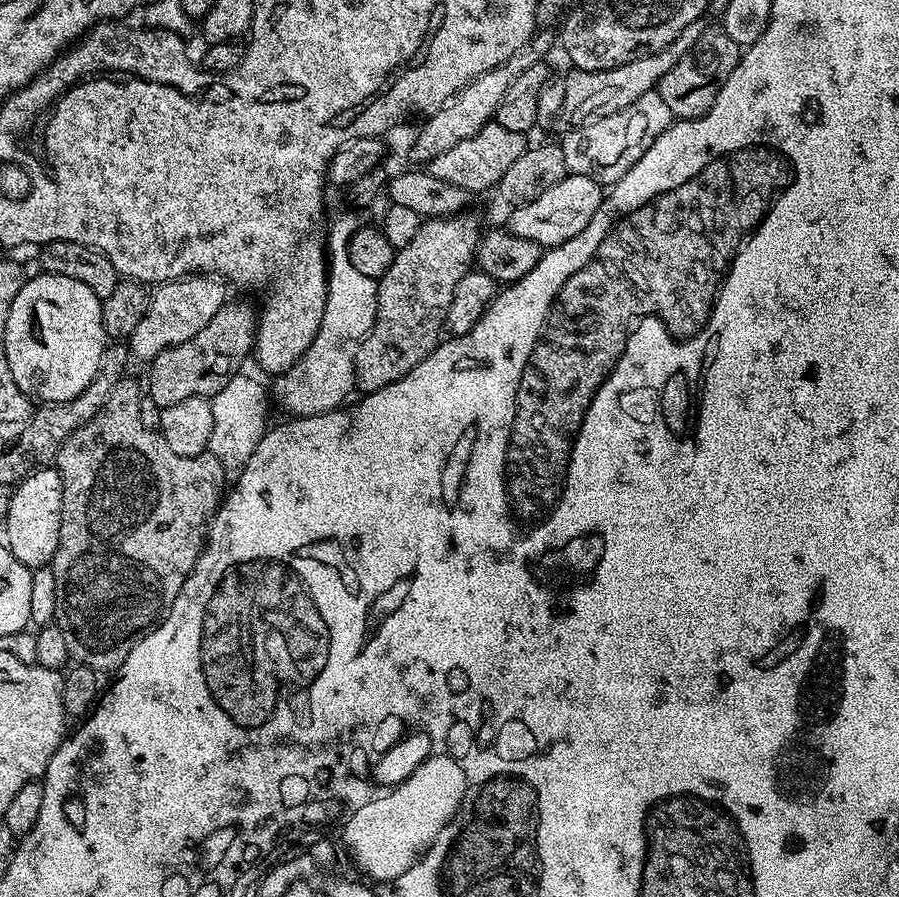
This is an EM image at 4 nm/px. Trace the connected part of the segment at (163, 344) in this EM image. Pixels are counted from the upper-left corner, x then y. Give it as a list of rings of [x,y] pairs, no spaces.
[[[193,274],[179,276],[176,280],[167,280],[165,284],[155,285],[148,297],[148,309],[142,314],[142,322],[138,322],[134,334],[130,338],[130,352],[144,362],[151,362],[162,350],[170,346],[178,346],[178,342],[187,342],[218,314],[218,310],[226,303],[223,279],[212,274]]]

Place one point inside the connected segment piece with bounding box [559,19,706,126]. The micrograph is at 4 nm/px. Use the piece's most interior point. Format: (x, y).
(588, 94)

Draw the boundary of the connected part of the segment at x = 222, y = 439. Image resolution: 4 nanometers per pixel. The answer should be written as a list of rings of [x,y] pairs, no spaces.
[[[244,375],[232,376],[230,382],[226,382],[226,386],[222,386],[222,390],[218,390],[218,394],[211,397],[212,409],[214,410],[214,434],[210,434],[208,451],[212,453],[214,458],[218,458],[218,462],[228,470],[243,468],[245,462],[250,458],[250,454],[254,454],[258,442],[262,442],[265,432],[270,427],[270,421],[268,421],[268,392],[254,377]]]

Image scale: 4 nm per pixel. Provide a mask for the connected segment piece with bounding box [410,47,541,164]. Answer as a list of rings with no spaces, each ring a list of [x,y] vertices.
[[[531,48],[521,49],[512,55],[506,63],[495,67],[494,70],[487,71],[486,74],[482,74],[478,79],[468,83],[462,90],[450,95],[438,111],[431,113],[425,119],[427,121],[412,144],[411,158],[421,164],[427,164],[438,154],[445,153],[446,150],[450,150],[451,146],[456,146],[466,138],[473,137],[482,126],[491,123],[495,117],[498,103],[502,102],[503,95],[507,90],[510,90],[510,86],[522,74],[522,70],[528,69],[530,65],[541,59],[539,50]]]

